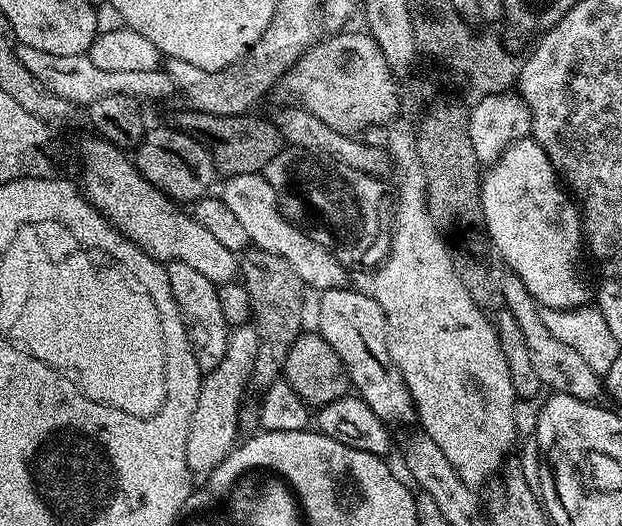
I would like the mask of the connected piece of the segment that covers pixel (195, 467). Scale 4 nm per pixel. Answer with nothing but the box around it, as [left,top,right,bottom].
[186,322,257,474]

